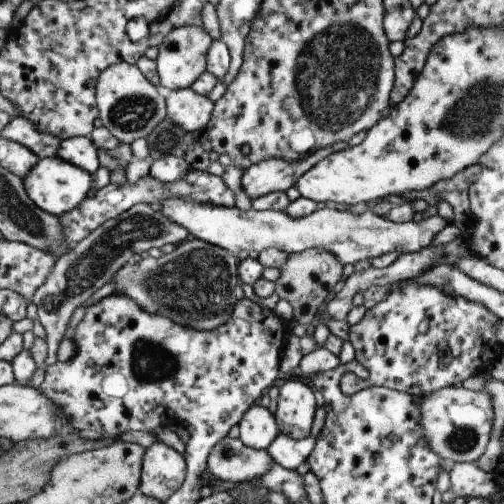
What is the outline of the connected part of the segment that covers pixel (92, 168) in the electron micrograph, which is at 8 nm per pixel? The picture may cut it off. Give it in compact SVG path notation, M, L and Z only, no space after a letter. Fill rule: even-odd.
M89 136L60 140L56 156L90 174L94 173L100 166L97 149Z

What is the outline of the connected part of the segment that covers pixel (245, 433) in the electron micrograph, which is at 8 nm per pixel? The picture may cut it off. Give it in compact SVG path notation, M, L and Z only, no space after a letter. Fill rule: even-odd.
M258 403L251 405L243 413L237 425L241 442L252 449L266 450L280 433L274 414Z

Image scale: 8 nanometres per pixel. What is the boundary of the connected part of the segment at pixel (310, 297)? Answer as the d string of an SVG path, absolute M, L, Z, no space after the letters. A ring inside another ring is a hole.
M314 246L298 253L289 253L279 269L279 278L274 282L276 298L287 300L292 308L292 319L305 326L313 320L319 305L325 302L326 296L332 292L333 286L341 277L341 268L343 265L337 257L324 248Z

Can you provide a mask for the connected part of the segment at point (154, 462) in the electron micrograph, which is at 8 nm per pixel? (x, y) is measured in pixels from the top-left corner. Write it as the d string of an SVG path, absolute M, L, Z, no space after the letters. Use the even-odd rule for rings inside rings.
M157 441L145 449L137 491L164 502L182 485L185 469L183 455Z

